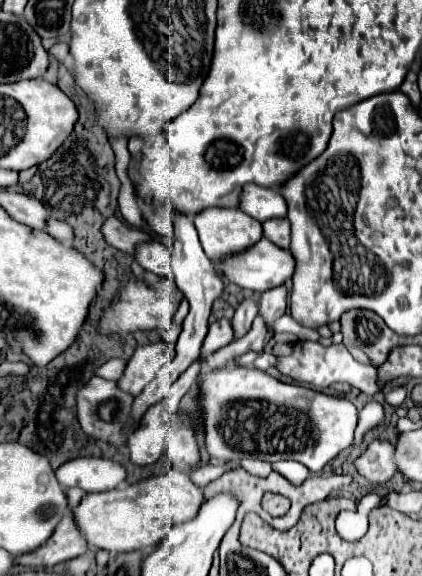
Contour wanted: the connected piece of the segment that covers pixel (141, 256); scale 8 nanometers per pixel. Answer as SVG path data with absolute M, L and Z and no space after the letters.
M147 241L135 247L135 261L145 269L161 277L173 279L171 273L171 249L161 241Z

